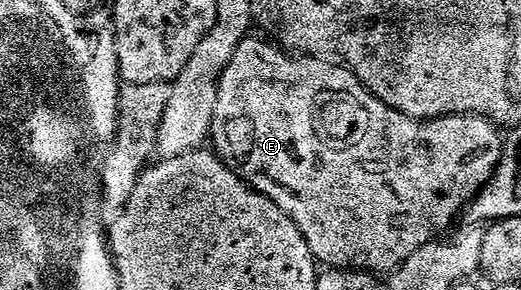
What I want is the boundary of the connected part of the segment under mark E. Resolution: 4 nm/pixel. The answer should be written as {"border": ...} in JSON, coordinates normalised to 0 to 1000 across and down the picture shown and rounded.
{"border":[[[474,128],[457,159],[438,238],[426,259],[418,369],[411,379],[407,507],[418,545],[443,579],[472,576],[468,603],[474,621],[520,617],[520,631],[507,645],[509,669],[580,793],[591,859],[620,924],[704,941],[762,934],[775,900],[783,900],[783,886],[798,872],[798,859],[820,848],[831,828],[825,824],[831,810],[860,793],[869,776],[871,752],[914,686],[927,641],[946,617],[956,559],[964,548],[967,479],[962,462],[956,469],[958,441],[929,400],[852,397],[846,410],[793,410],[760,376],[741,369],[737,348],[722,338],[670,231],[647,224],[618,197],[574,197],[570,186],[551,183],[524,145],[509,148],[503,134],[488,131]]]}

